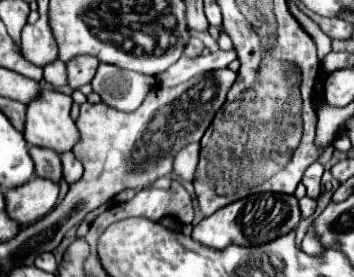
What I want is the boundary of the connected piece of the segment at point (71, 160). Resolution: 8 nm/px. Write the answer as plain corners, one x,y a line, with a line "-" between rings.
71,151
65,153
65,155
61,155
61,161
63,161
63,179
69,185
75,183
83,175
83,165
75,159
75,155

